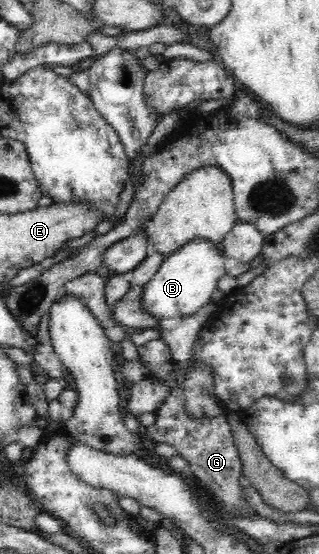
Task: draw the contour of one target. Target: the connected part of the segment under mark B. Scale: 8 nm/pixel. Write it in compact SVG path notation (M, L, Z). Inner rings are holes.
M195 237L183 244L182 248L164 258L154 276L143 285L142 308L159 321L166 318L188 317L202 306L211 302L212 293L217 288L217 280L223 276L223 256L210 240Z

